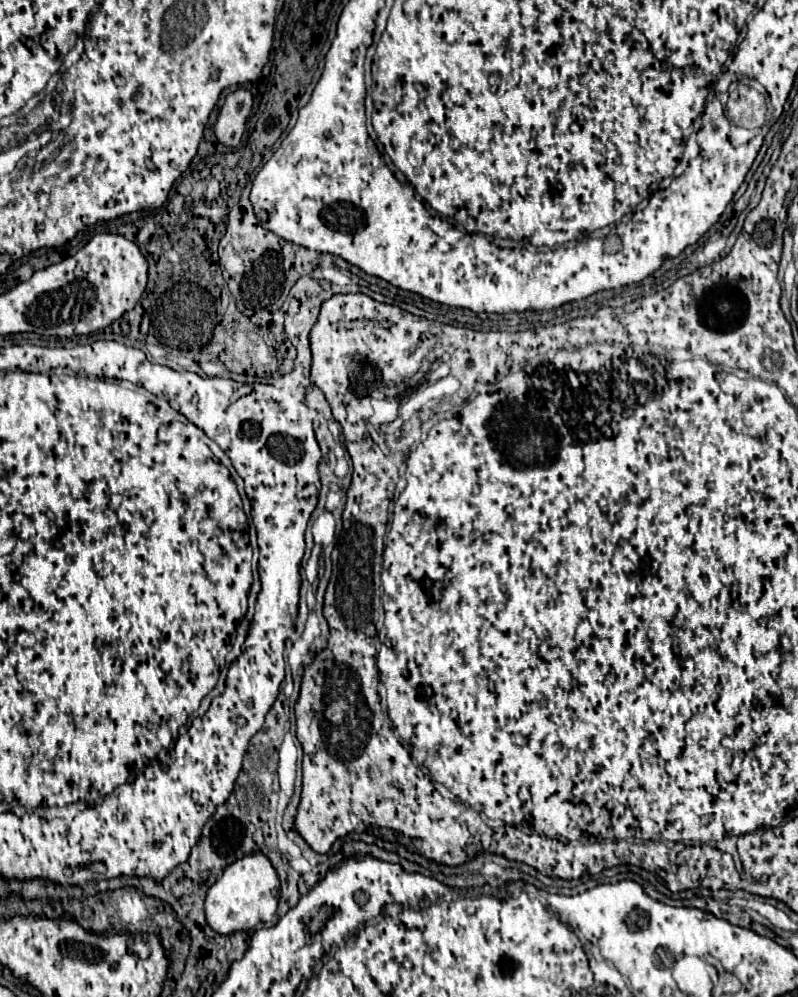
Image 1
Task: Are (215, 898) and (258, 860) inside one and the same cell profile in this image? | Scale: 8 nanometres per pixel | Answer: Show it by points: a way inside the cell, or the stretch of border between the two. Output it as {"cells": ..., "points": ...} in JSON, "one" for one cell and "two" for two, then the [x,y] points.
{"cells":"one","points":[[237,880],[248,868]]}

